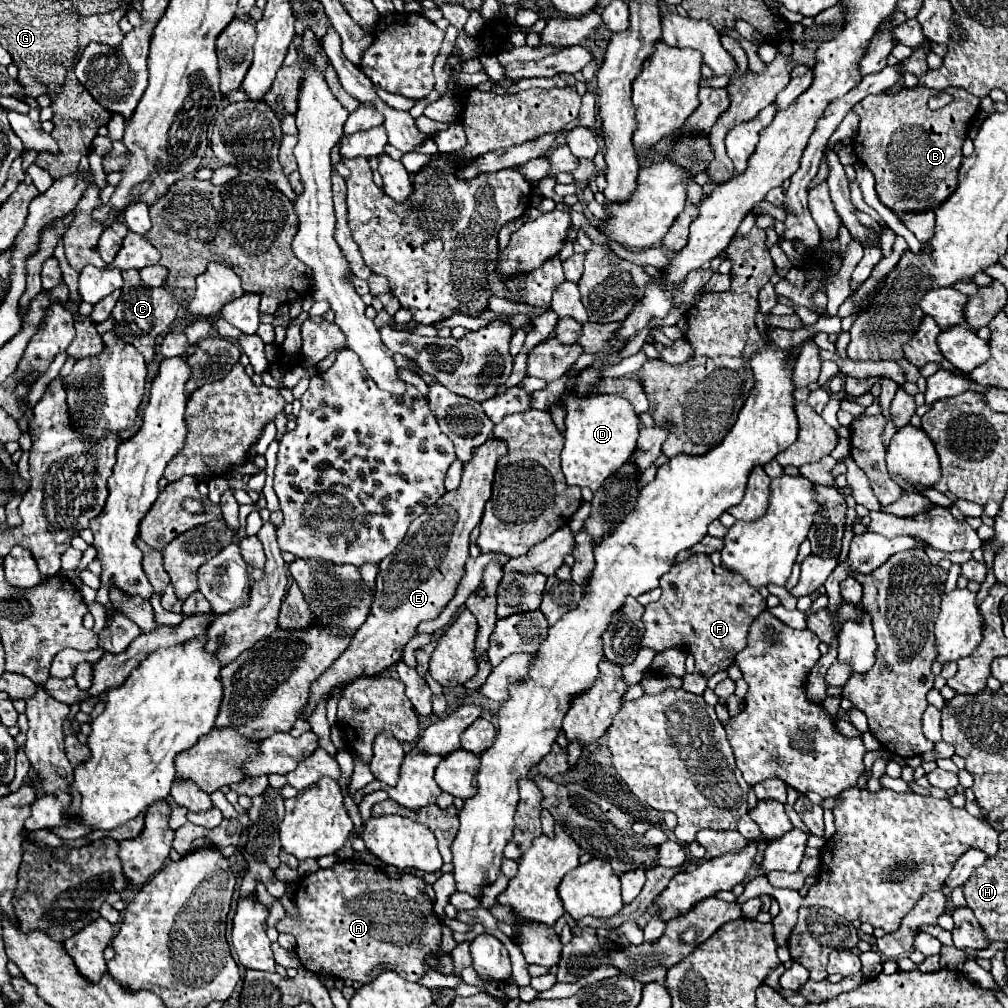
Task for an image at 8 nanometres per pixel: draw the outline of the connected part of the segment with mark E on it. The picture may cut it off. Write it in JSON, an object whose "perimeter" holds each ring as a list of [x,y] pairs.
{"perimeter":[[[489,438],[485,444],[477,446],[471,454],[471,460],[463,468],[463,478],[461,478],[459,488],[453,490],[453,492],[445,492],[445,496],[441,496],[441,500],[437,500],[437,504],[433,508],[429,508],[429,512],[421,514],[409,526],[409,532],[407,532],[405,540],[401,540],[401,544],[397,546],[397,552],[385,556],[379,562],[377,592],[375,592],[375,598],[373,598],[371,612],[369,612],[367,620],[363,622],[363,626],[355,632],[349,648],[313,682],[309,708],[301,714],[301,718],[307,718],[311,714],[311,710],[315,708],[315,702],[323,694],[329,696],[335,686],[349,684],[359,676],[381,674],[387,666],[399,662],[401,656],[397,654],[397,650],[403,648],[415,636],[417,624],[423,622],[423,620],[433,620],[447,606],[447,602],[453,598],[461,578],[465,576],[465,562],[469,558],[469,534],[481,522],[485,502],[491,496],[491,484],[493,484],[493,476],[495,476],[495,470],[497,470],[497,462],[499,462],[499,458],[505,456],[505,452],[507,452],[505,440],[497,440],[497,438]]]}

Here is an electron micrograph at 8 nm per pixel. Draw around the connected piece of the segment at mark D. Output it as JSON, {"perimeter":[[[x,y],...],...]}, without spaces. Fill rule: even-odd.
{"perimeter":[[[571,372],[566,382],[564,392],[565,408],[565,448],[561,452],[561,470],[565,474],[565,480],[569,486],[587,486],[593,492],[599,490],[599,486],[615,474],[625,460],[633,454],[637,446],[637,436],[639,436],[639,418],[633,410],[633,406],[621,398],[621,396],[611,396],[611,394],[601,394],[601,396],[589,396],[589,398],[575,398],[572,392],[573,380],[577,372]]]}

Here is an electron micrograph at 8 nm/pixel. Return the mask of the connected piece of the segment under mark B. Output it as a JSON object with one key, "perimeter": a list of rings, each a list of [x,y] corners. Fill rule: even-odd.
{"perimeter":[[[903,86],[895,94],[887,94],[887,92],[871,94],[851,108],[859,116],[859,130],[853,142],[857,144],[855,152],[859,160],[875,174],[875,188],[879,200],[885,206],[889,206],[893,212],[905,212],[905,210],[919,212],[925,208],[935,208],[957,186],[957,170],[963,160],[961,146],[967,138],[969,122],[979,110],[979,98],[963,88],[949,88],[949,94],[953,94],[955,100],[941,110],[927,108],[927,100],[929,96],[933,96],[933,90],[925,86],[915,86],[915,88]]]}

